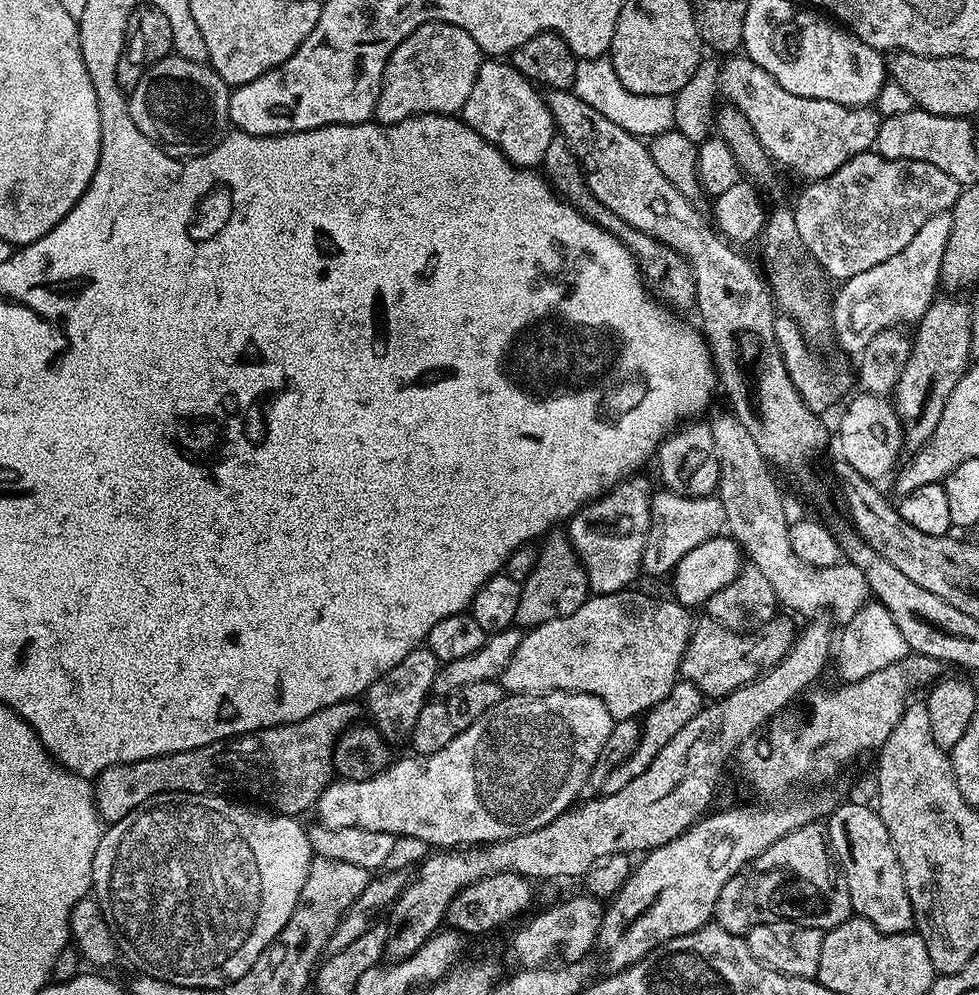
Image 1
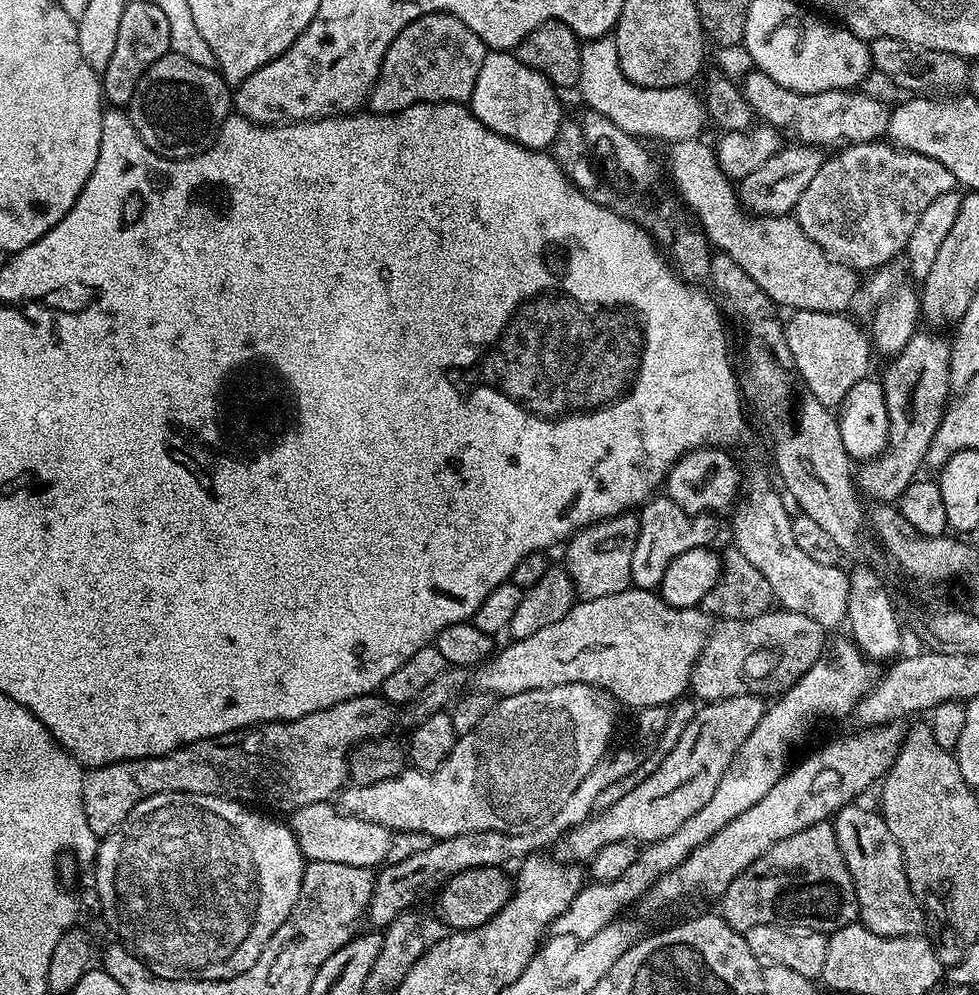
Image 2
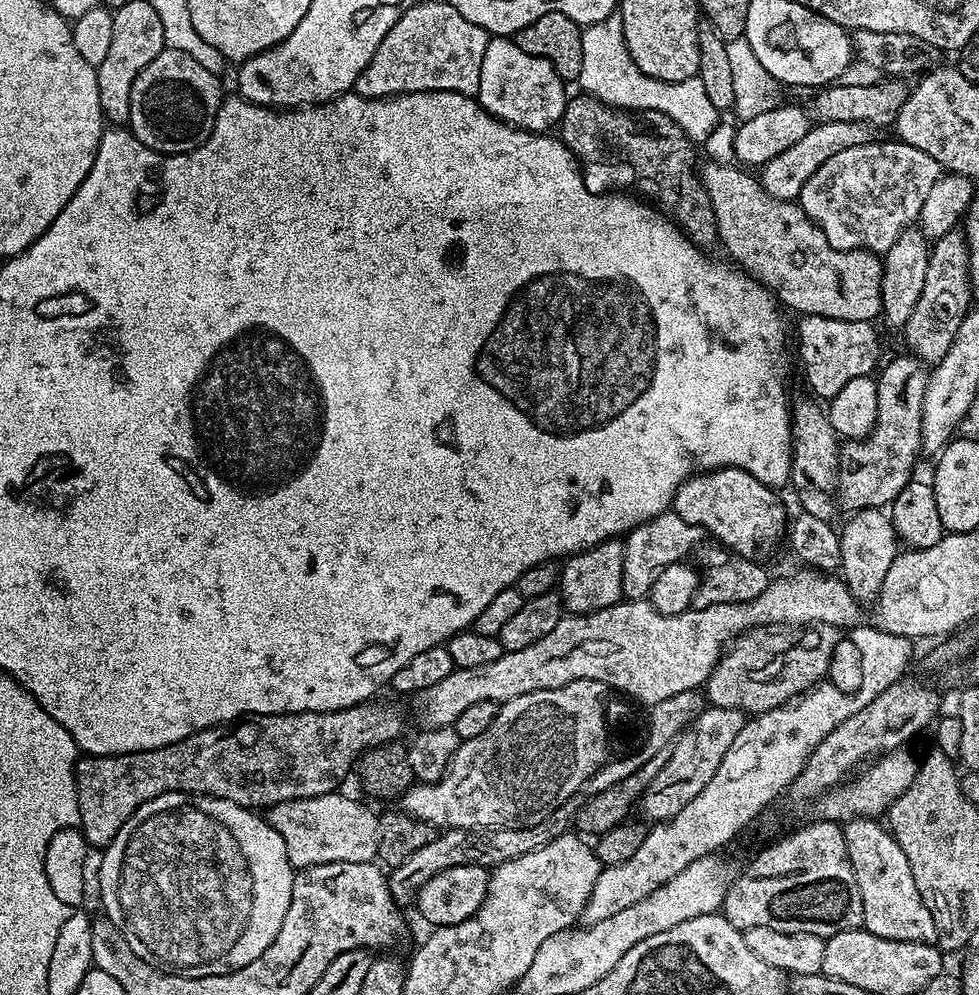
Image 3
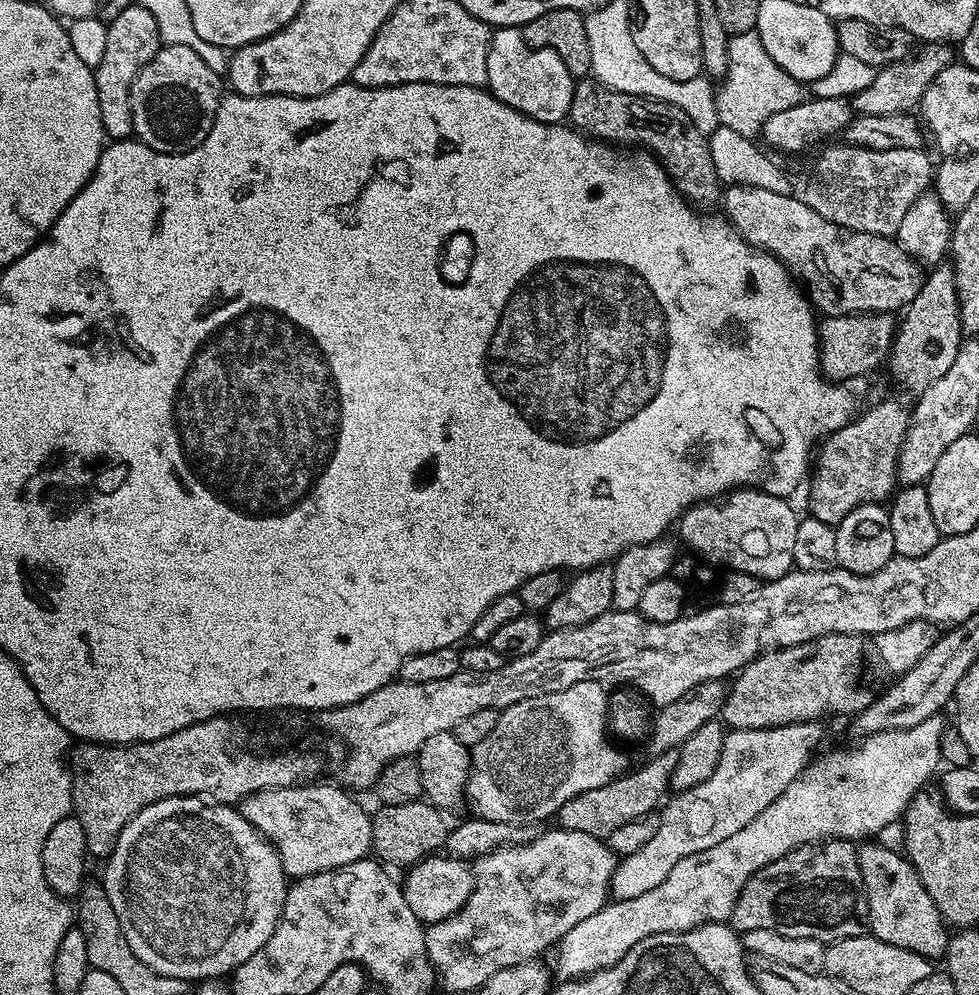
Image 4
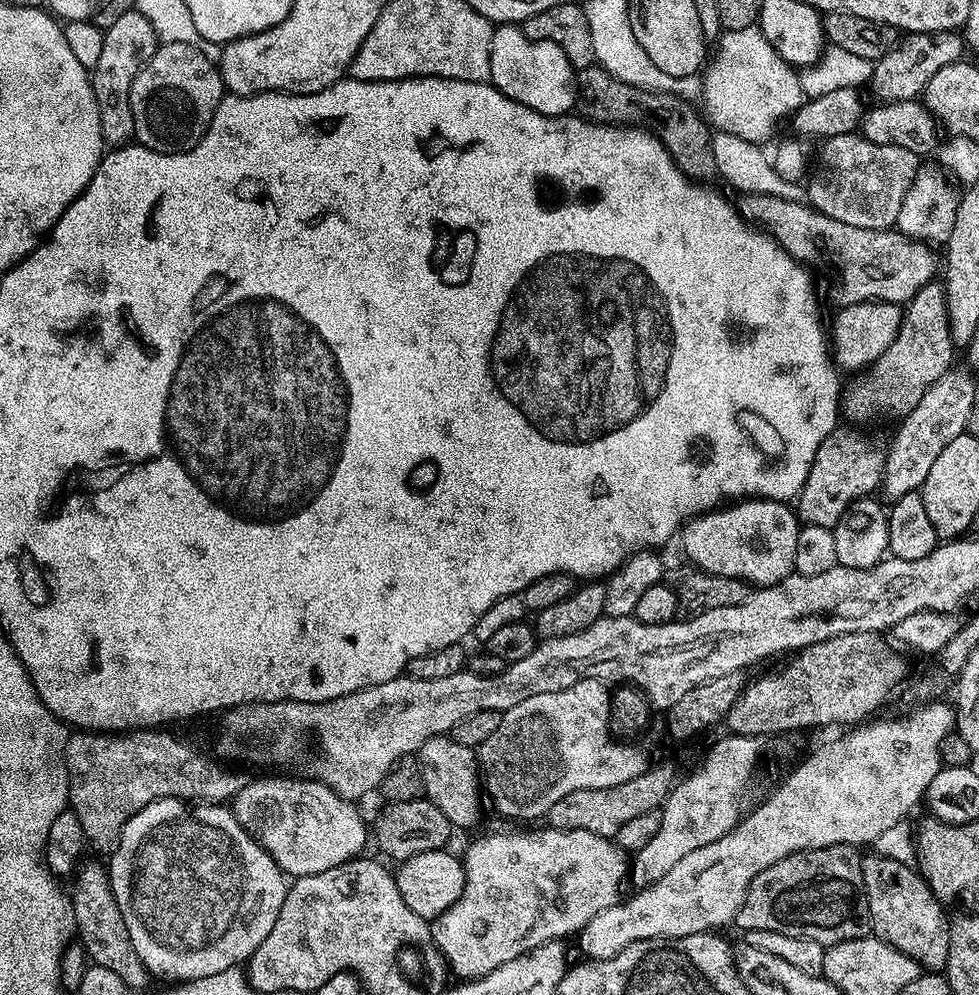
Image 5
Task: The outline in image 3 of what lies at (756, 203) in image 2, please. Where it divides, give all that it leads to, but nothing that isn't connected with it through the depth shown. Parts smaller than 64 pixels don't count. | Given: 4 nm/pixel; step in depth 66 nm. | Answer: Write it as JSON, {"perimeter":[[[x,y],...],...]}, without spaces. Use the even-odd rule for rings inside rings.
{"perimeter":[[[821,121],[806,131],[799,142],[794,143],[761,167],[761,185],[770,196],[779,200],[793,201],[799,197],[806,179],[810,178],[827,158],[832,158],[839,151],[871,143],[875,139],[873,132],[875,132],[873,125],[868,123]]]}

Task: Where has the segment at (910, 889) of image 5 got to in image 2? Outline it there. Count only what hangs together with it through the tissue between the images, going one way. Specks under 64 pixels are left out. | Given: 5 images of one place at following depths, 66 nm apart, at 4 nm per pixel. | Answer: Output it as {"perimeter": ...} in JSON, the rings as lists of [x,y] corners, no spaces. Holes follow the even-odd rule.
{"perimeter":[[[856,802],[848,804],[834,817],[838,846],[858,894],[859,923],[879,936],[919,936],[925,931],[926,921],[920,903],[910,890],[902,850],[894,842],[894,834],[890,834],[883,815],[860,806]]]}

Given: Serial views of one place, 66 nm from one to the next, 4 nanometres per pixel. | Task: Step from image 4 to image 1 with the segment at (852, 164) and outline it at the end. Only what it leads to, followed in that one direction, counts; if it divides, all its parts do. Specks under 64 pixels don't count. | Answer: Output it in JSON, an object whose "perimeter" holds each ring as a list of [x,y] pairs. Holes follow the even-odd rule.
{"perimeter":[[[869,150],[852,156],[838,170],[834,170],[834,174],[811,181],[807,187],[794,206],[803,251],[829,277],[832,275],[836,282],[843,282],[854,274],[862,274],[862,270],[870,270],[870,266],[878,266],[878,262],[886,262],[886,258],[894,258],[894,254],[898,254],[898,250],[902,250],[902,246],[906,246],[906,242],[910,242],[910,238],[914,238],[914,234],[918,234],[918,230],[922,230],[934,214],[947,212],[956,205],[962,185],[950,178],[946,170],[930,166],[930,162],[891,160],[875,150]]]}

